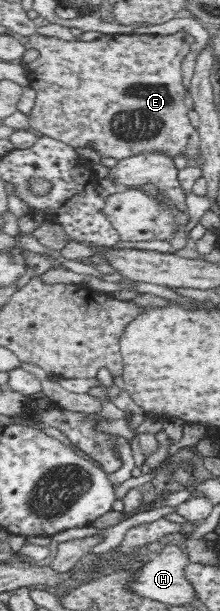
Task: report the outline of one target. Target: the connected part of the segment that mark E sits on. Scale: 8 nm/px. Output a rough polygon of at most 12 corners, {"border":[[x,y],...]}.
{"border":[[186,33],[30,35],[30,127],[123,160],[200,153]]}

